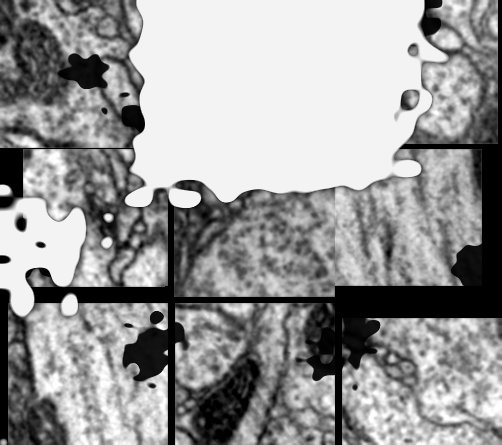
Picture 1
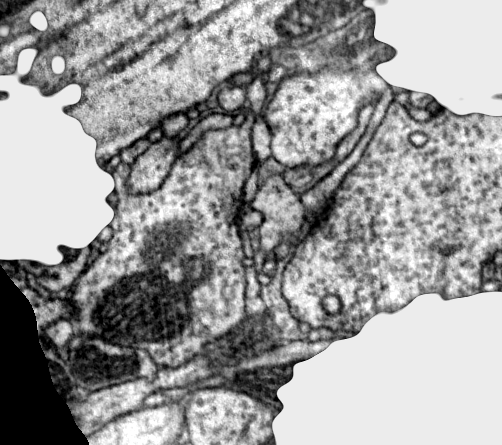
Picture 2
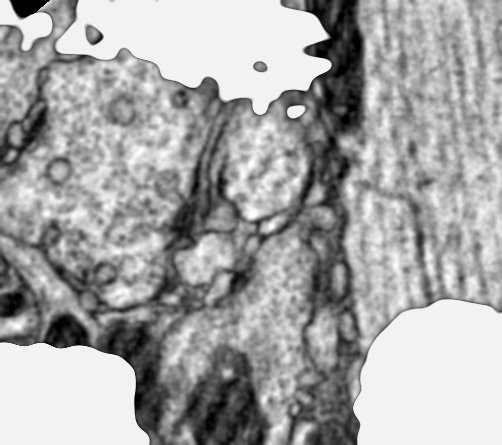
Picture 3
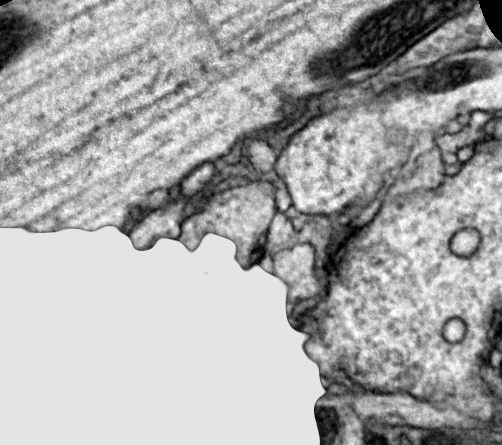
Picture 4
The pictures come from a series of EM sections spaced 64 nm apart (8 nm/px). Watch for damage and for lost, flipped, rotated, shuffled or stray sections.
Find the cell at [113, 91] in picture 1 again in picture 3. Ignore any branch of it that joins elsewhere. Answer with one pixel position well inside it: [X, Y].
[322, 338]

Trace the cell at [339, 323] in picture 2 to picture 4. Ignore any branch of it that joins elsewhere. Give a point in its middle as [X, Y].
[392, 285]

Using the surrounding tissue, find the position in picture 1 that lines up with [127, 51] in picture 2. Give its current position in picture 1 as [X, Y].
[394, 241]

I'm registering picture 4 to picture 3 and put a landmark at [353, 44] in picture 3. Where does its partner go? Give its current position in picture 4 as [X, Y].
[372, 19]

